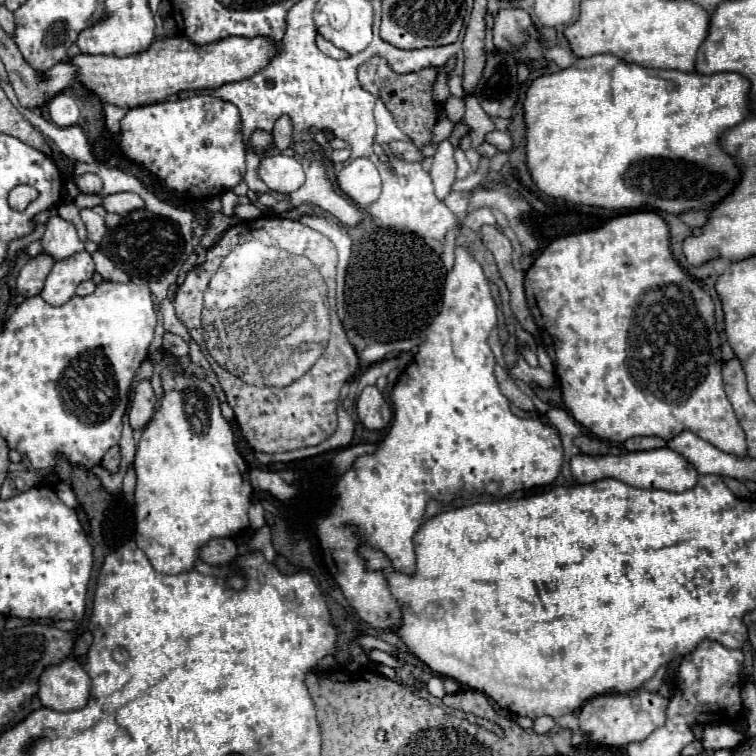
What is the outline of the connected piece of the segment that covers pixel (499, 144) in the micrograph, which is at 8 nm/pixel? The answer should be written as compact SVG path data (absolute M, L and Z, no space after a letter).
M494 130L494 132L490 132L490 134L486 136L486 142L494 144L498 150L512 150L512 148L514 148L512 136L510 136L508 132L498 132L498 130Z

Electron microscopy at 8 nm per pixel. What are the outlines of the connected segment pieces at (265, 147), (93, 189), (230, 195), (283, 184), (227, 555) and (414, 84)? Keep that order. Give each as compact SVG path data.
M255 130L250 135L250 144L252 144L252 148L254 148L256 152L264 154L273 147L272 134L264 130Z
M84 174L74 180L84 194L96 194L102 190L102 180L96 174Z
M226 190L224 194L220 194L220 202L222 202L222 212L226 216L234 214L234 206L238 204L238 196L232 190Z
M264 156L258 166L258 178L272 192L290 194L304 184L304 168L292 156Z
M214 538L200 548L200 560L204 560L206 564L212 564L212 566L228 564L230 560L234 560L236 554L238 554L238 548L236 548L234 540L230 540L230 538Z
M372 56L370 60L366 60L360 68L358 68L358 80L362 84L362 88L370 94L374 94L376 98L380 98L388 112L392 114L392 118L396 120L396 124L400 126L400 130L418 146L424 148L432 142L434 136L434 126L438 122L440 116L440 108L436 104L436 100L432 100L432 86L436 82L438 70L434 66L430 68L422 68L420 72L410 72L410 74L396 74L386 58L382 56Z

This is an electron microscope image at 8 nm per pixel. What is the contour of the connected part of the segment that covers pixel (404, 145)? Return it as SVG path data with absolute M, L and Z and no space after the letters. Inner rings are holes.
M390 142L390 154L404 162L422 162L424 154L412 142Z

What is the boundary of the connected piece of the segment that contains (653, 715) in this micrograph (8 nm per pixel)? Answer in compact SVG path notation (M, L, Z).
M665 683L659 690L659 694L648 692L648 690L638 690L634 696L626 698L626 694L604 694L604 696L596 696L592 700L588 700L580 712L580 730L588 736L590 742L596 744L604 744L608 748L624 748L630 742L640 742L646 736L650 736L650 732L654 732L654 728L660 728L666 722L666 708L670 704L668 698L671 696L672 686Z

